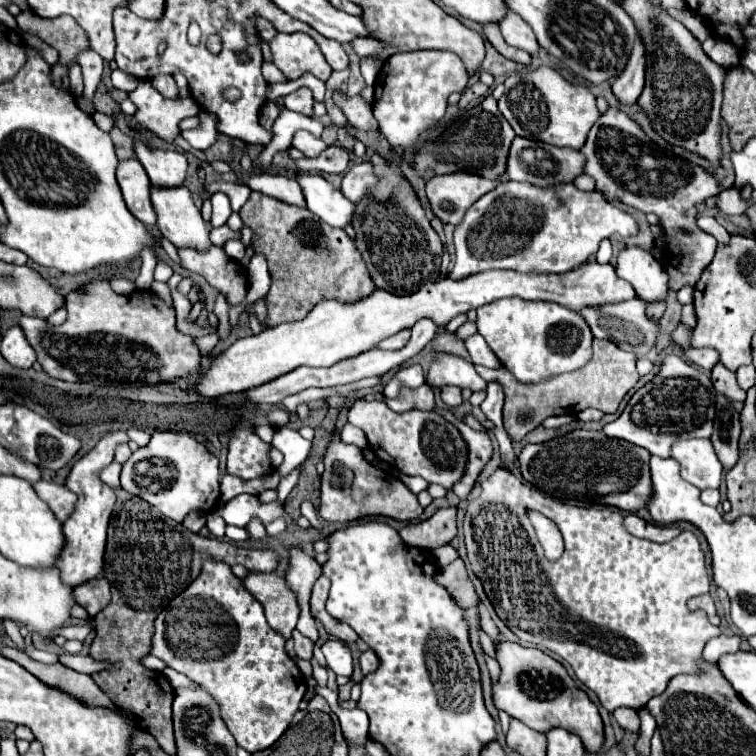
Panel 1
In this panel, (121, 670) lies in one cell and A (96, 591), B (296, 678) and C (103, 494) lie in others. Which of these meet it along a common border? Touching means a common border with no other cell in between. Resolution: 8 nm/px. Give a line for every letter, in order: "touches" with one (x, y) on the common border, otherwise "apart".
A: touches (111, 596)
B: touches (200, 571)
C: touches (107, 531)

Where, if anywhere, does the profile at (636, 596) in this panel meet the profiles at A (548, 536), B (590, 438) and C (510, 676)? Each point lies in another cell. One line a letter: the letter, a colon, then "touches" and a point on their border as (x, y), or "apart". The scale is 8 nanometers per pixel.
A: touches (537, 536)
B: touches (550, 494)
C: touches (526, 644)

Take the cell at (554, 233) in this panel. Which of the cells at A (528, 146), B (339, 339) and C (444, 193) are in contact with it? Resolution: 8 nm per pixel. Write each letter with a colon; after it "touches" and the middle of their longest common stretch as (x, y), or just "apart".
A: touches (537, 184)
B: touches (520, 272)
C: touches (477, 200)

